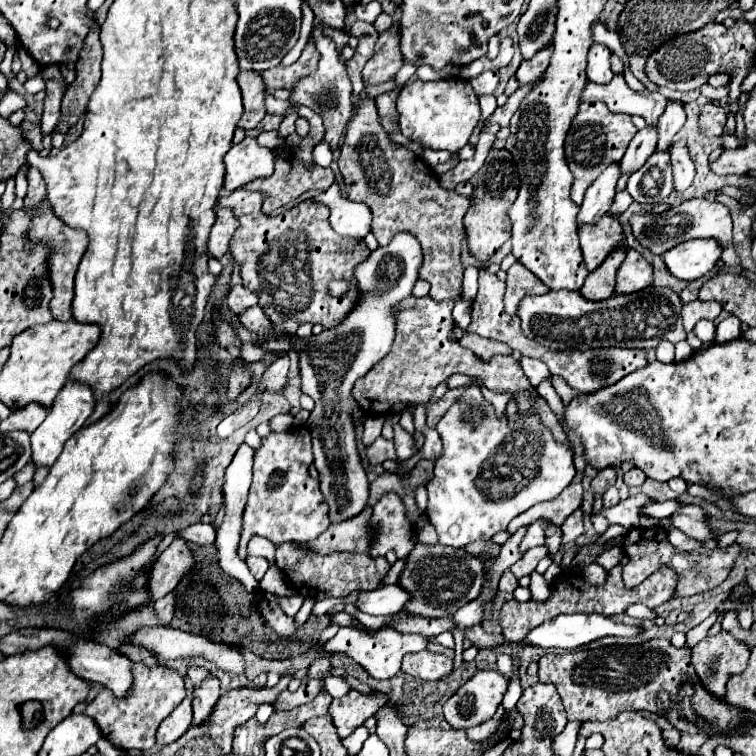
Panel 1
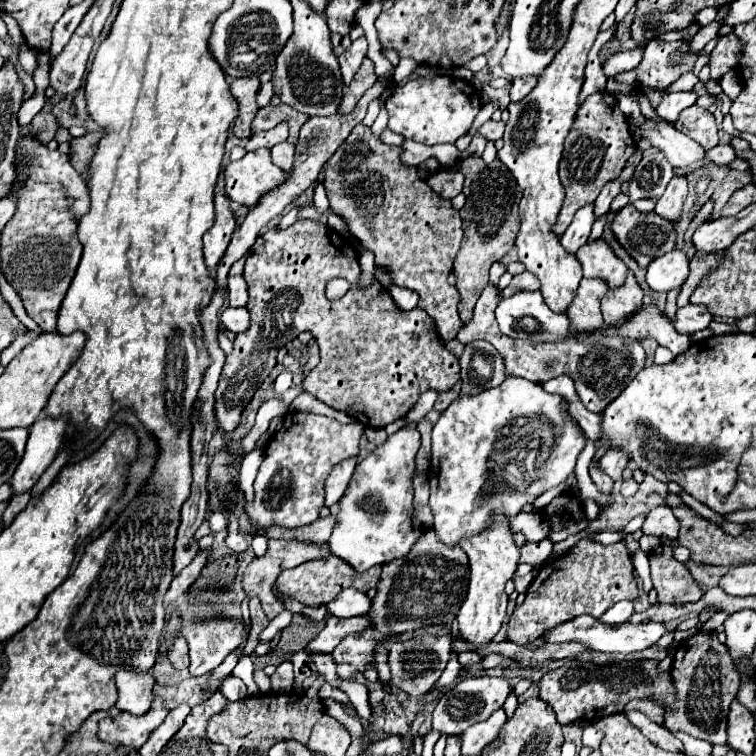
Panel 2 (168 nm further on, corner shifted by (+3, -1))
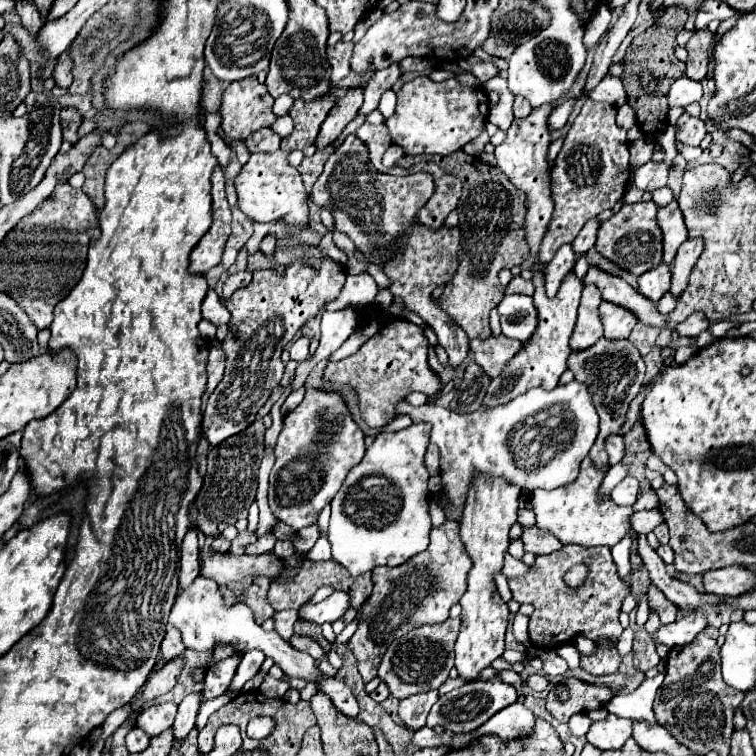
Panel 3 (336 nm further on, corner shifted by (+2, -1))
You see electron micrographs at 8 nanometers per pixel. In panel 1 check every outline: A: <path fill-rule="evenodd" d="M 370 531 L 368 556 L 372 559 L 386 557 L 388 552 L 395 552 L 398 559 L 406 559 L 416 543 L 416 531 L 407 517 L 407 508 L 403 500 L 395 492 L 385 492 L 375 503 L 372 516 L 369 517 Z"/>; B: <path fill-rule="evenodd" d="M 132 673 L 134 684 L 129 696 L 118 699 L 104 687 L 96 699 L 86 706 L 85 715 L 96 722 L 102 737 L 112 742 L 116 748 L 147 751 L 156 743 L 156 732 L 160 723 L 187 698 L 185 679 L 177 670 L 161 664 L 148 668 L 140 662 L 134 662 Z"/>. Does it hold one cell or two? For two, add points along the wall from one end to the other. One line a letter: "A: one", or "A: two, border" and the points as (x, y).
A: one
B: one

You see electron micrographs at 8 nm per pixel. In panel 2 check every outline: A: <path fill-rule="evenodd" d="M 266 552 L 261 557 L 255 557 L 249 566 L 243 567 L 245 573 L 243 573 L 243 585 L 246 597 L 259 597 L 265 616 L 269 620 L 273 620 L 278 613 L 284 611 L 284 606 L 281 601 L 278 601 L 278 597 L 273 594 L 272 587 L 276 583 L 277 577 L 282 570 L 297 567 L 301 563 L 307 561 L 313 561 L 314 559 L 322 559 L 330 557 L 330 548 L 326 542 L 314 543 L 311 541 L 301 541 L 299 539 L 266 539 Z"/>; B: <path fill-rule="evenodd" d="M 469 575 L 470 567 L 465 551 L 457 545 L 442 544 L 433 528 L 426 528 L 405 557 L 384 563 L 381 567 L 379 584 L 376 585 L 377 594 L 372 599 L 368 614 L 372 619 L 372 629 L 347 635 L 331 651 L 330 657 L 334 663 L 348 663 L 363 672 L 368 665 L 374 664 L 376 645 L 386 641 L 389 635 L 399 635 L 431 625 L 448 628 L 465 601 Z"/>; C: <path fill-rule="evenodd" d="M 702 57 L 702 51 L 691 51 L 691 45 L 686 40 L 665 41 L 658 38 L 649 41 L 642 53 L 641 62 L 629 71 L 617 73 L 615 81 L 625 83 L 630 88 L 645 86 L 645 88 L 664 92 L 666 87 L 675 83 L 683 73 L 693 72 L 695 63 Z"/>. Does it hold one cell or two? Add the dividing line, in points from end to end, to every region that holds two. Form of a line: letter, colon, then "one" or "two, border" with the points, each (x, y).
A: one
B: one
C: one

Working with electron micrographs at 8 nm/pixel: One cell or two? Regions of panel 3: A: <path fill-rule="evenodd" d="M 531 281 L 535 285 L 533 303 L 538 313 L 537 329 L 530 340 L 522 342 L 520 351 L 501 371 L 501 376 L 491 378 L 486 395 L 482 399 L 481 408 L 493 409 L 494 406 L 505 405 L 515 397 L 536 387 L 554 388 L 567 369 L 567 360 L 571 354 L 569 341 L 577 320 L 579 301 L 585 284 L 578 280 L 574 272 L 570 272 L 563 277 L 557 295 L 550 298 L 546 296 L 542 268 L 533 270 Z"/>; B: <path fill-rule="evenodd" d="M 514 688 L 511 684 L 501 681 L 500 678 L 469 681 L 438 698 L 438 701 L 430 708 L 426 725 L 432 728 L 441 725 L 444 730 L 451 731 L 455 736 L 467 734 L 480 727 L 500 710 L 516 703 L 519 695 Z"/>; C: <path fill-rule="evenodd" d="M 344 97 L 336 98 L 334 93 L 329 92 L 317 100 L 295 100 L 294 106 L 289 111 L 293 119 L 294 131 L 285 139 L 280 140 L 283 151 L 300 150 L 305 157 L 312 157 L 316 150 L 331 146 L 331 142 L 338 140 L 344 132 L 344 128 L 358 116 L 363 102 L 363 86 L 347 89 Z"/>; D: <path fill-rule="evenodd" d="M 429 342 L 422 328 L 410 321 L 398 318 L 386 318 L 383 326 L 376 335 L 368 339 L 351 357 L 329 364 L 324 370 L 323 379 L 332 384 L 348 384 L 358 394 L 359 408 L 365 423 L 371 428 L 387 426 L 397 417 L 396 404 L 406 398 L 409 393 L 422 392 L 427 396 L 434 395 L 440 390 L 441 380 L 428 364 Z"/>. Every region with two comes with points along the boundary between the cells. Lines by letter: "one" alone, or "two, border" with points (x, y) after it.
A: one
B: one
C: two, border (337, 99), (319, 126), (314, 142), (317, 149)
D: one

